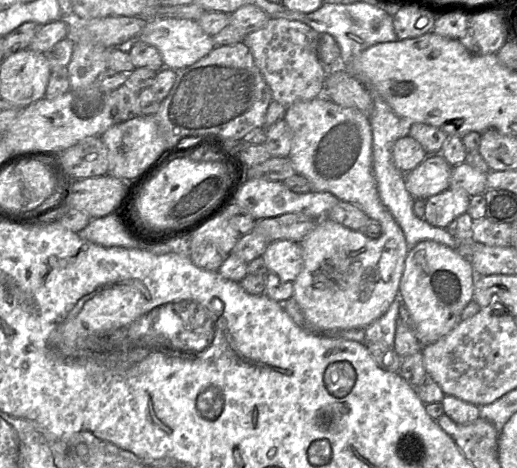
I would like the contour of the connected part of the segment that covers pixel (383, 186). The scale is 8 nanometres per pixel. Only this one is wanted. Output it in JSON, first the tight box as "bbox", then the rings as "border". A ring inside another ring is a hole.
{"bbox":[369,93,458,250],"border":[[[372,93],[372,98],[373,106],[369,119],[373,135],[373,172],[383,204],[401,227],[409,247],[413,247],[421,241],[432,240],[457,250],[458,241],[449,231],[449,228],[433,226],[414,213],[413,203],[415,198],[407,188],[406,173],[399,170],[393,161],[392,147],[399,138],[409,134],[409,122],[395,114],[387,102],[377,93]]]}

